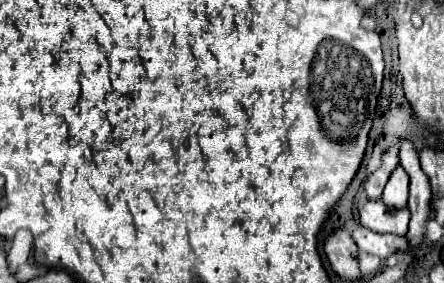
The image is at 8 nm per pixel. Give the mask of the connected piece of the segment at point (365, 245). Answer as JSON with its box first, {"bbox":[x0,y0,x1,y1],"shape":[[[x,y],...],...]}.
{"bbox":[352,225,404,259],"shape":[[[356,225],[352,231],[352,237],[360,251],[366,251],[370,255],[376,255],[380,259],[392,257],[398,249],[402,249],[402,237],[404,235],[378,235],[362,225]]]}

